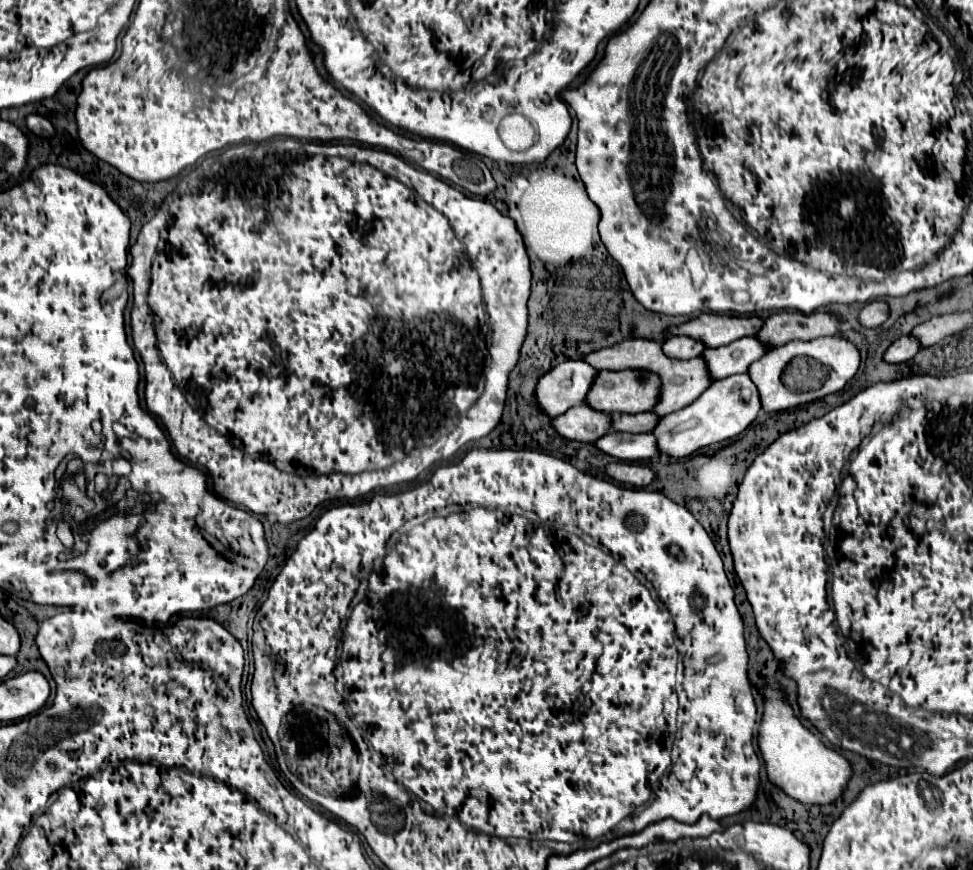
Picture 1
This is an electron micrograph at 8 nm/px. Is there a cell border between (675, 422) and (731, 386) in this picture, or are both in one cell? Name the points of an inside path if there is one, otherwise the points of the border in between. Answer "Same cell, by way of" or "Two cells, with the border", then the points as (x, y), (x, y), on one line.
Same cell, by way of (704, 403)

